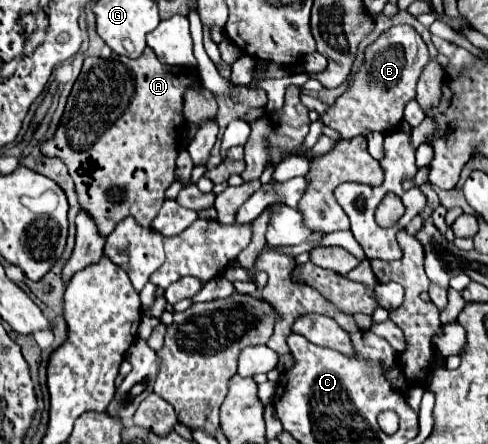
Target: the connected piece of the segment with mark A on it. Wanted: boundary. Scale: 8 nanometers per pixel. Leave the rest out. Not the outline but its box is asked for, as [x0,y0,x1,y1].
[42,47,200,235]

